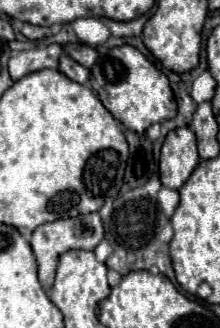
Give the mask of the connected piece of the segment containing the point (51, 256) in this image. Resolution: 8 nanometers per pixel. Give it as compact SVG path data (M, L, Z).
M98 212L86 214L86 216L76 216L76 218L64 218L64 220L56 220L56 222L38 226L30 238L30 246L32 246L36 262L38 262L38 278L40 278L42 288L46 292L50 292L50 288L54 284L54 274L56 274L56 264L58 264L60 254L64 254L68 250L78 250L78 248L94 250L94 246L102 238L104 238L104 226L102 226Z

